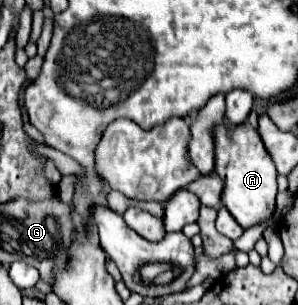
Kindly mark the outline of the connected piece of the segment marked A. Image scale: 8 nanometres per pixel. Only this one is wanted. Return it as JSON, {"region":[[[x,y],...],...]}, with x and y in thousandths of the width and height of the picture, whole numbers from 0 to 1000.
{"region":[[[725,413],[718,426],[725,466],[725,570],[752,590],[745,669],[765,695],[805,728],[826,754],[839,741],[893,728],[926,689],[926,544],[886,485],[872,439],[839,413]]]}

